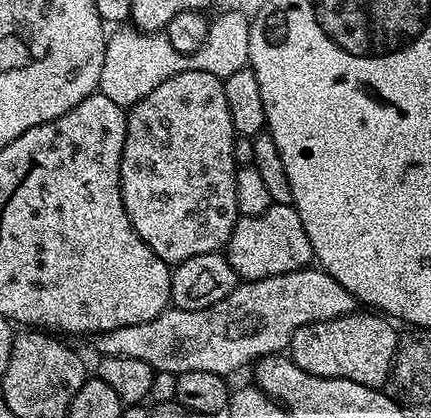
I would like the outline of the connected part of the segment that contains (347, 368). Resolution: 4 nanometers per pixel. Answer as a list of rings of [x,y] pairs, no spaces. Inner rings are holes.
[[[355,313],[296,329],[288,348],[290,358],[300,369],[325,379],[347,379],[365,387],[385,388],[398,348],[399,332],[394,331],[395,324],[389,318],[378,313],[366,314],[370,315]]]

